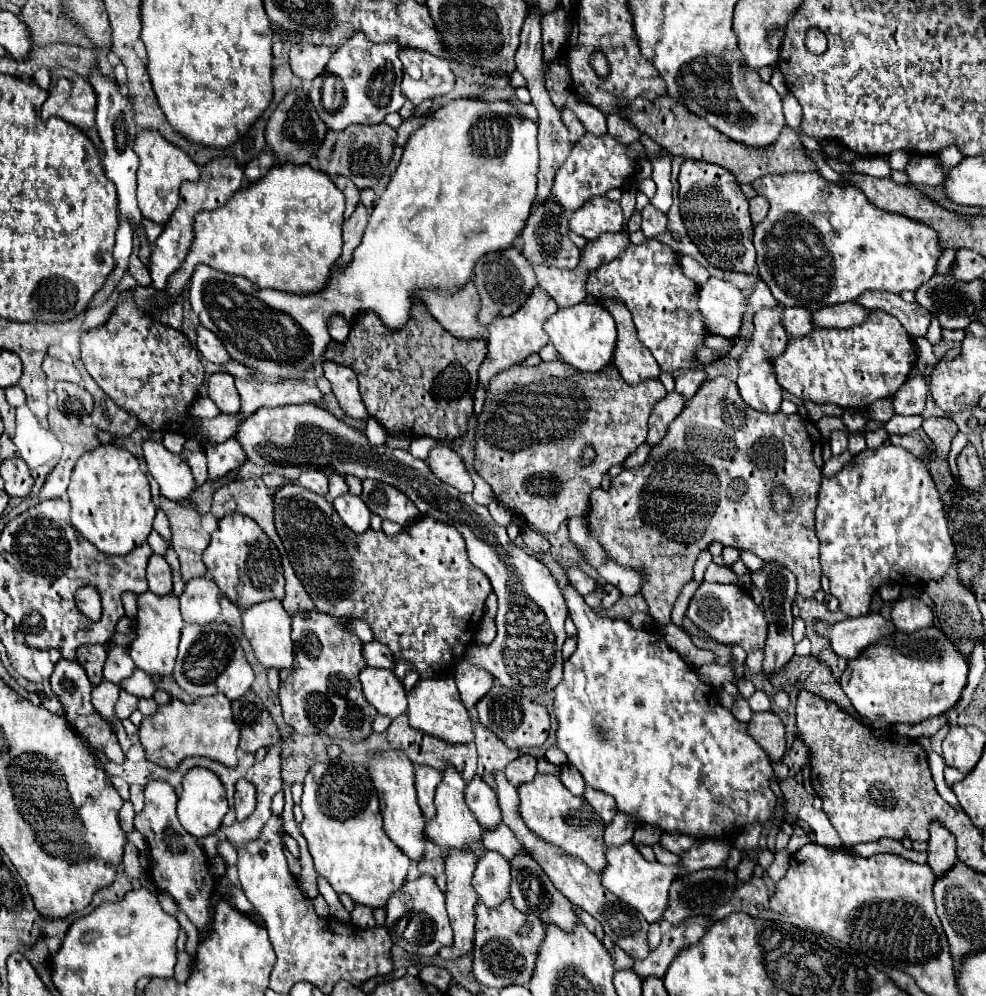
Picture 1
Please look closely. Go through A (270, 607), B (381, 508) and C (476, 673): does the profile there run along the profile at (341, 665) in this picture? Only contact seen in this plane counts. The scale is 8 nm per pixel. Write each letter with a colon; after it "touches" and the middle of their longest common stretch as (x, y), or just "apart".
A: touches (292, 647)
B: apart
C: apart

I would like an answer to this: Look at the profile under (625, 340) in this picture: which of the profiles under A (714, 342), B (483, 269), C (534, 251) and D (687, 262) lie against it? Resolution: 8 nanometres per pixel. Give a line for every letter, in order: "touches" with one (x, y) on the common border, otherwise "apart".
A: apart
B: apart
C: apart
D: apart

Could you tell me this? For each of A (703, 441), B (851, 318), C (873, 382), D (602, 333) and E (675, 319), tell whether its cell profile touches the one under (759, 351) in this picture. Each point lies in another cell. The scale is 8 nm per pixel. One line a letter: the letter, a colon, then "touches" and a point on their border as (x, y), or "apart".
A: touches (750, 406)
B: apart
C: touches (773, 364)
D: apart
E: apart

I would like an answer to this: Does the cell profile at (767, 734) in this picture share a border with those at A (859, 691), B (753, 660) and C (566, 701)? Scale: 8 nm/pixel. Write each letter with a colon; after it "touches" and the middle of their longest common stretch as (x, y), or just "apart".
A: apart
B: apart
C: touches (758, 743)

